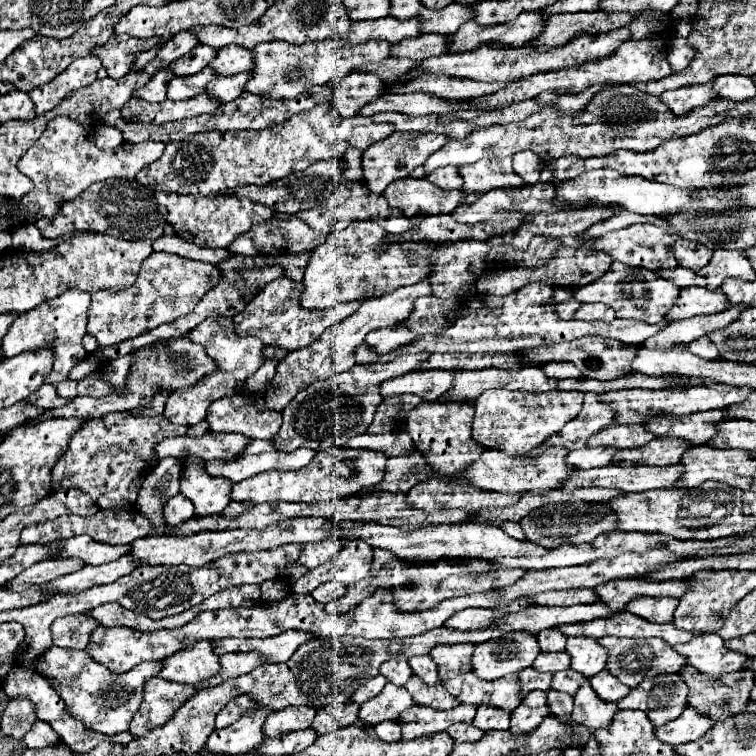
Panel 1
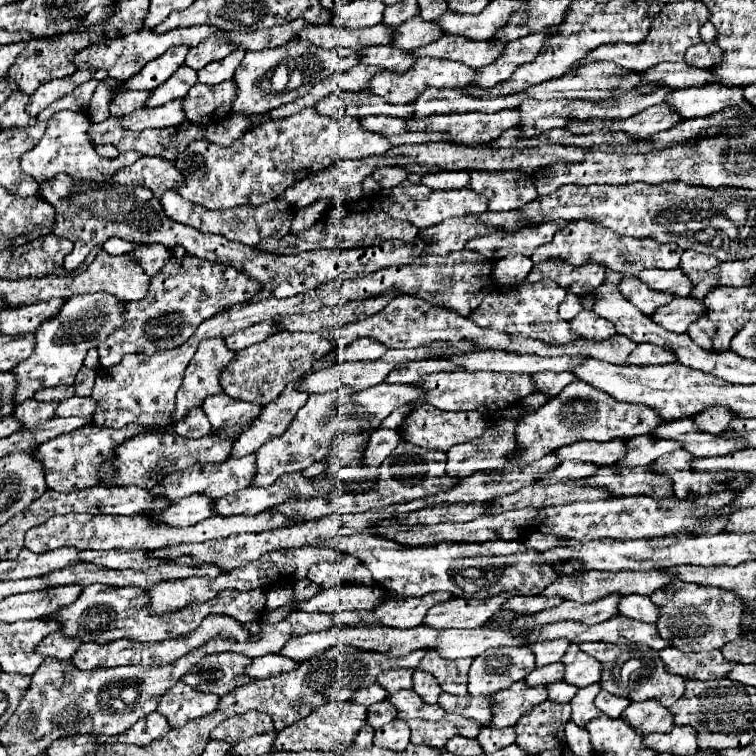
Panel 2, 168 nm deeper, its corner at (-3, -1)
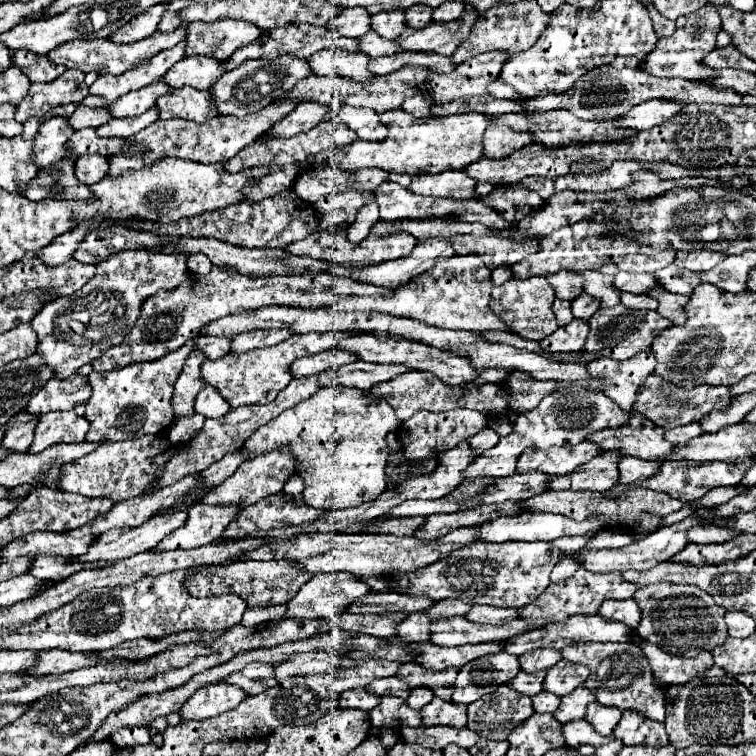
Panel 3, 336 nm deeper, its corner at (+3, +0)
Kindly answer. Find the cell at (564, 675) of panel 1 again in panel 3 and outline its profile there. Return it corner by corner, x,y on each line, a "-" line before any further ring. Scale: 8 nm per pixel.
540,692
532,700
534,700
534,710
540,714
542,712
556,712
560,706
560,696
554,696
552,692

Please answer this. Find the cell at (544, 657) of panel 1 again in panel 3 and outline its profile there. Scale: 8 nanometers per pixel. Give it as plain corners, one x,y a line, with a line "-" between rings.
520,670
520,672
516,674
516,678
512,678
512,680
508,682
508,686
514,688
516,692
520,692
520,694
534,696
534,694
538,694
538,692
544,690
544,676
546,676
544,670
542,670
542,672
532,672
532,674

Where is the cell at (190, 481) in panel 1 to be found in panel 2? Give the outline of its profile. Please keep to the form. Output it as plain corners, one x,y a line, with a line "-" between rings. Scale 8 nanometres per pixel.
190,495
176,505
170,505
160,515
152,515
152,523
156,525
172,525
172,527
190,527
200,523
202,519
212,517
212,499
206,495

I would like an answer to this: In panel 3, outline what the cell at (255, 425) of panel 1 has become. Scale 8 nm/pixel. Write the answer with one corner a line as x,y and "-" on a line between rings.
206,386
198,396
196,396
196,404
194,410
206,418
220,418
230,410
230,404
226,404
226,400
222,400
220,392
212,386

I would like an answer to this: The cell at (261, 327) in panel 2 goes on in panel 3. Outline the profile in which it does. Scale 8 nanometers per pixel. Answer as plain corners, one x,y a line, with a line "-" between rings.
200,336
196,340
196,348
202,348
202,352
206,352
210,360
226,356
230,352
230,344
232,344
232,338
226,338
226,336

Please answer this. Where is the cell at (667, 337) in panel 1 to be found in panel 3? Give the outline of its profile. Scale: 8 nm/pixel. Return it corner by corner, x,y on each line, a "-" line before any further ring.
650,350
638,352
636,356
628,360
614,360
614,358
598,358
588,362
592,376
604,376
608,378
608,384
602,386
590,386
594,390
602,390
610,400
614,400
624,410
632,410
632,404
636,400
636,390
640,388
642,380
654,372
656,358

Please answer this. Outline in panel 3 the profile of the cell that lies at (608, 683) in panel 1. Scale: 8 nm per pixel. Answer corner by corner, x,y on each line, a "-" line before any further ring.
592,702
592,704
588,706
586,720
590,720
590,724
594,724
596,732
600,732
602,736
608,736
608,734
612,734
614,726
618,724
620,716
622,716
622,710
620,710
620,708

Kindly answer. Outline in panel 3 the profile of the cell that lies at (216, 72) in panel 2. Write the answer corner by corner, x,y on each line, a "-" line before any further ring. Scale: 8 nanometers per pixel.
190,56
174,64
170,72
166,72
164,80
172,88
192,86
196,90
208,90
226,70
222,60
214,60
210,56

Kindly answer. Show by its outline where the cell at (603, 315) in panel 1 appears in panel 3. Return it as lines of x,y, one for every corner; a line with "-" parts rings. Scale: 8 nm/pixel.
574,318
570,324
560,326
554,334
546,336
540,344
542,348
550,352
572,352
572,350
582,350
590,334
588,320

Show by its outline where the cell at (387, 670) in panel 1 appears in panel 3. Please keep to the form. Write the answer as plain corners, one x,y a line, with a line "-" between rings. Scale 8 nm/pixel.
388,676
388,678
376,678
366,686
368,692
376,694
376,696
400,696
400,698
408,698
410,694
410,686
400,680
398,676

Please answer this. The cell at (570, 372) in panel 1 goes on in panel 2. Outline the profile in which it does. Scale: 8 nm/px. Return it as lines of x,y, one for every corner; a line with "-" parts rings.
542,371
542,373
532,375
532,381
534,381
534,385
536,385
536,391
538,391
538,393
544,393
544,395
548,395
548,397
556,397
556,395
564,389
564,385
568,385
568,383
574,381
574,379
576,379
576,377
574,377
572,373
568,373
568,371
564,371
564,373

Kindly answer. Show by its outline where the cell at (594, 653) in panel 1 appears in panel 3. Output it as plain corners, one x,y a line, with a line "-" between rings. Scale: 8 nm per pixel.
560,660
546,672
544,690
554,692
558,696
564,696
566,692
572,692
574,688
582,686
588,678
590,670
584,664
574,664
568,660

